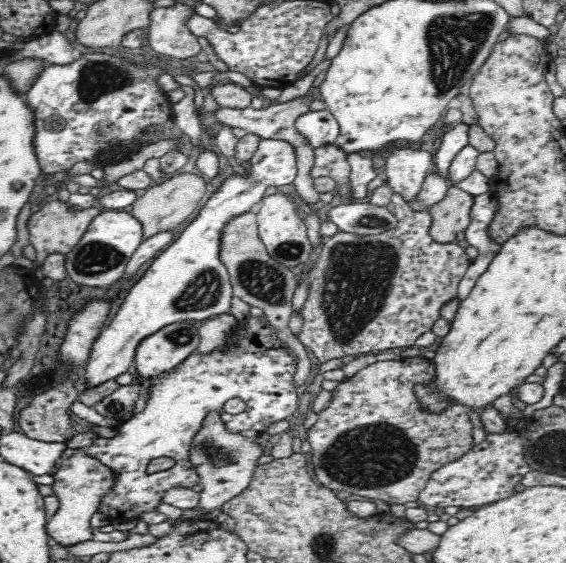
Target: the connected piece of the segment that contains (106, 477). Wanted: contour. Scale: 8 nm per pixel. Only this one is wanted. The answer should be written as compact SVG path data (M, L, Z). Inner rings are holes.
M66 449L59 459L60 468L53 475L54 494L60 500L59 510L48 519L46 532L48 537L66 547L75 546L86 540L92 540L91 519L100 511L102 499L112 491L116 480L116 472L100 463L96 458L88 456L86 449Z

